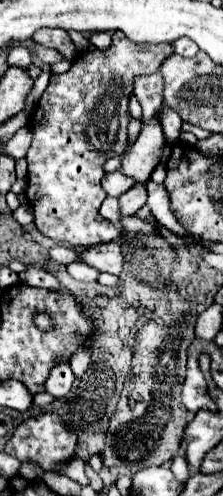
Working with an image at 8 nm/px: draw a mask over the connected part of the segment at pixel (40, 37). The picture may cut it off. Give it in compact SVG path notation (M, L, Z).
M43 28L43 30L37 30L33 34L33 42L41 44L41 46L47 46L47 48L59 50L69 62L73 62L73 58L75 58L73 42L67 36L67 30L63 30L63 28Z

